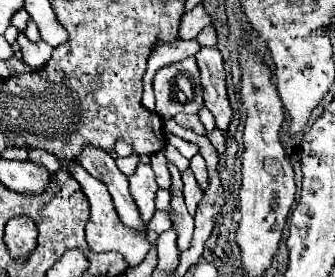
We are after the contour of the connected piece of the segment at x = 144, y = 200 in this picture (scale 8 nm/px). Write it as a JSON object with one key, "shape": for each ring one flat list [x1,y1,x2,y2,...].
{"shape":[[138,165,134,175,128,177,130,183,130,193,138,205,140,211,140,219,144,225,148,225,148,221,152,219,156,207,154,207,154,197,158,191,158,185,154,181,154,173,150,169,150,165]]}

